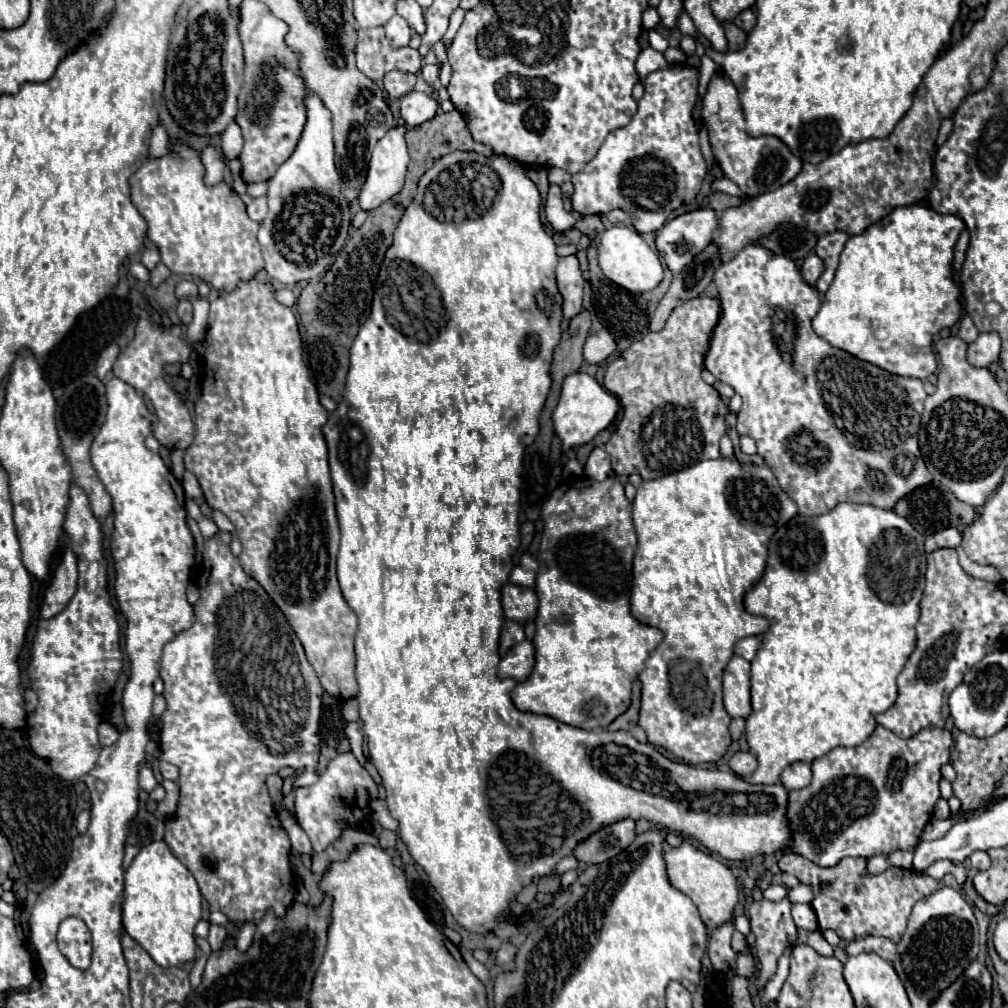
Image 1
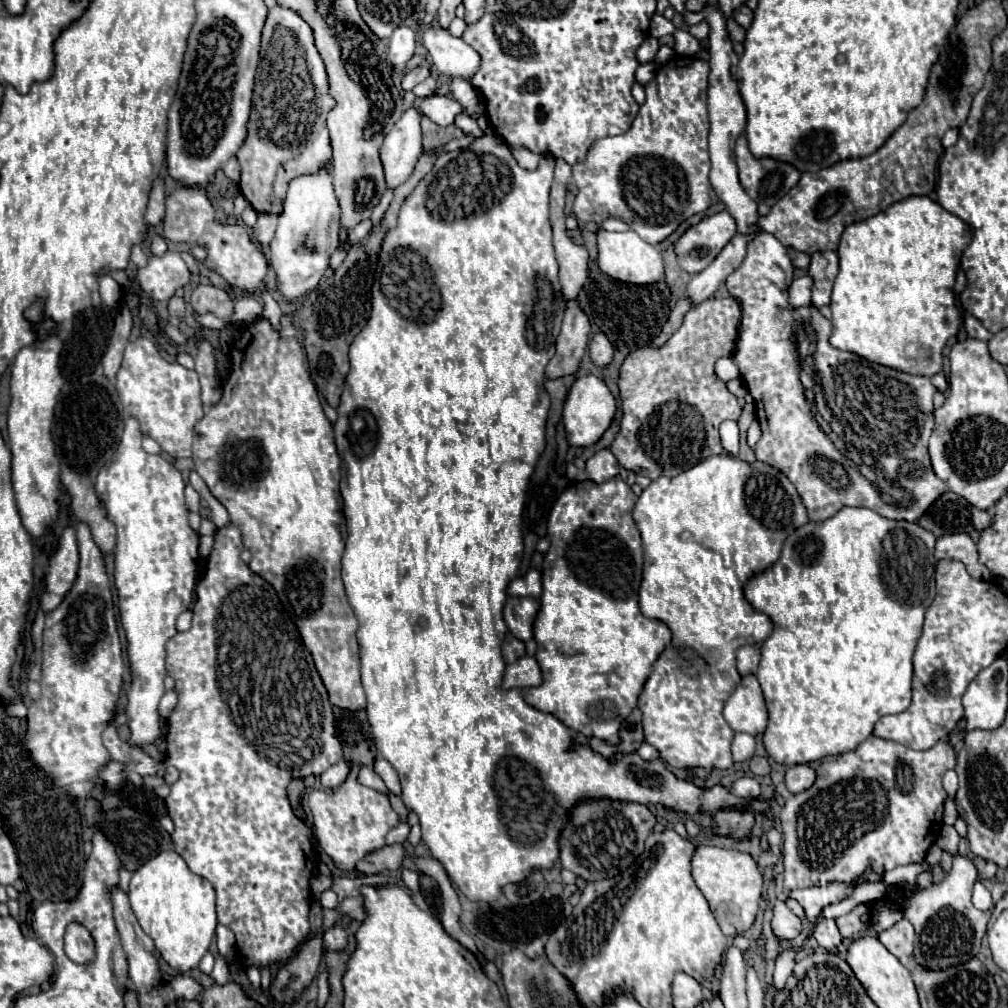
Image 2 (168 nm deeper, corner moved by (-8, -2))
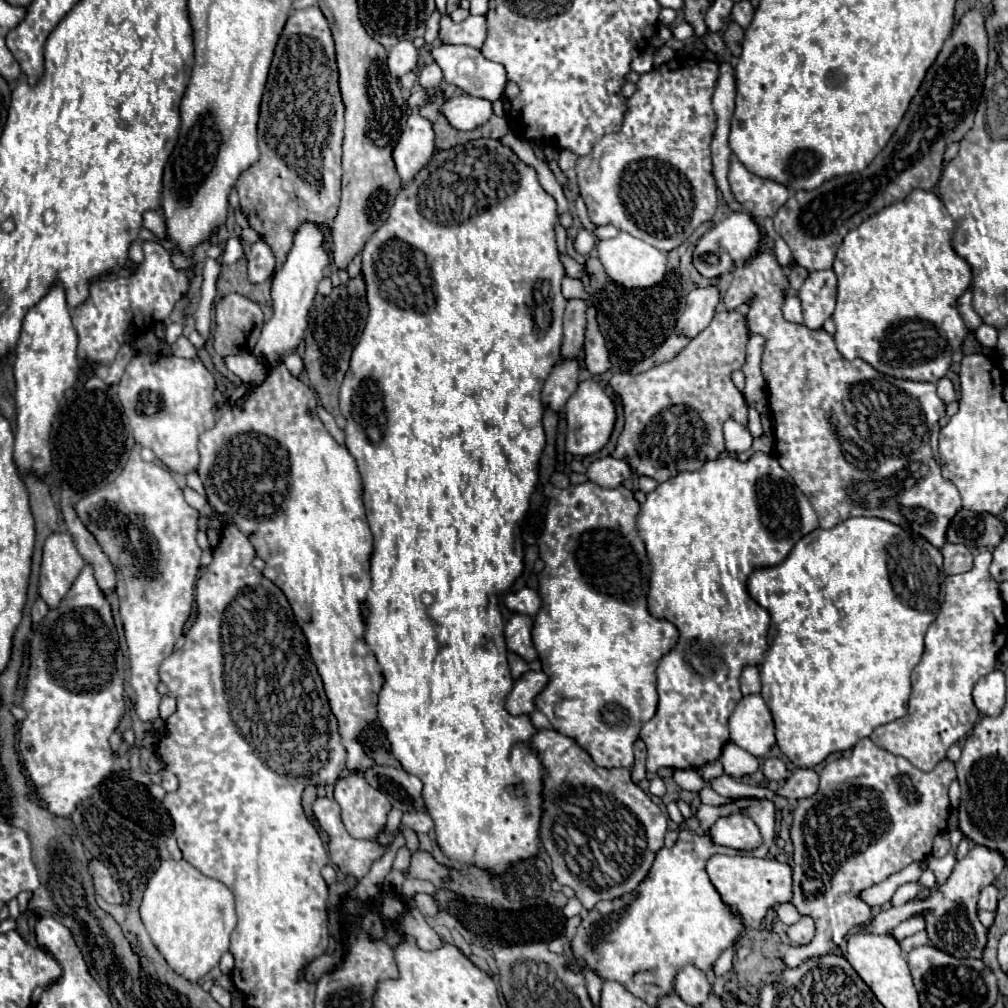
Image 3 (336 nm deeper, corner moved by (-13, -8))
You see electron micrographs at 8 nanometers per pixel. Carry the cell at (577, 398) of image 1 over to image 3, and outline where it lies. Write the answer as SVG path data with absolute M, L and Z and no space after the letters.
M582 381L576 389L576 393L568 399L566 407L566 421L568 421L568 433L566 433L566 451L572 455L592 455L598 453L610 439L610 433L614 429L616 411L612 399L604 393L604 389L596 381Z

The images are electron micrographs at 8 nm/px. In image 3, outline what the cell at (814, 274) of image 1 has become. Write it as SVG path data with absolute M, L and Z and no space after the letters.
M788 295L782 311L784 311L784 319L788 319L790 323L802 323L802 305L798 295Z

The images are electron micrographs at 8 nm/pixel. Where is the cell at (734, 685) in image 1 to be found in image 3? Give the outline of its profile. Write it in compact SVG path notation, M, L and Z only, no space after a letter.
M746 695L730 717L730 741L756 757L764 757L774 739L774 721L762 695Z

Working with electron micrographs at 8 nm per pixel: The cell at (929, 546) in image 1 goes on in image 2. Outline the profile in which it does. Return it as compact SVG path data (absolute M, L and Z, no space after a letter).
M953 533L953 535L943 535L937 539L935 547L935 559L955 559L961 561L969 575L975 579L989 581L993 575L985 565L979 565L977 559L977 545L971 541L967 533Z

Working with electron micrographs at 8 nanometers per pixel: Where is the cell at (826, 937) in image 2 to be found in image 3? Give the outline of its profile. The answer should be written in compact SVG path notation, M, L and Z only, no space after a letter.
M860 739L850 757L830 761L822 769L818 793L798 801L790 825L790 839L794 843L792 903L802 915L810 915L818 929L808 943L806 959L838 949L850 931L872 921L872 909L862 901L854 901L858 891L884 881L914 861L924 861L932 853L932 841L940 833L940 825L948 825L948 787L954 779L956 769L950 759L942 759L932 771L920 771L908 759L876 747L870 739Z

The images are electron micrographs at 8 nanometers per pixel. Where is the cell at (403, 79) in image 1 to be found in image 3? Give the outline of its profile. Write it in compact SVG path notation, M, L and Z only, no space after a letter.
M430 63L426 65L420 75L418 75L418 83L420 87L424 89L432 89L432 87L438 87L442 83L442 69L436 65L436 63Z

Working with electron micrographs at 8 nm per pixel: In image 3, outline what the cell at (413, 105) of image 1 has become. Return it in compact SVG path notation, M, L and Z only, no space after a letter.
M460 95L454 99L448 99L442 107L440 113L448 119L448 123L454 129L460 131L472 131L480 125L484 125L490 115L492 115L492 103L480 97L470 97L470 95Z

